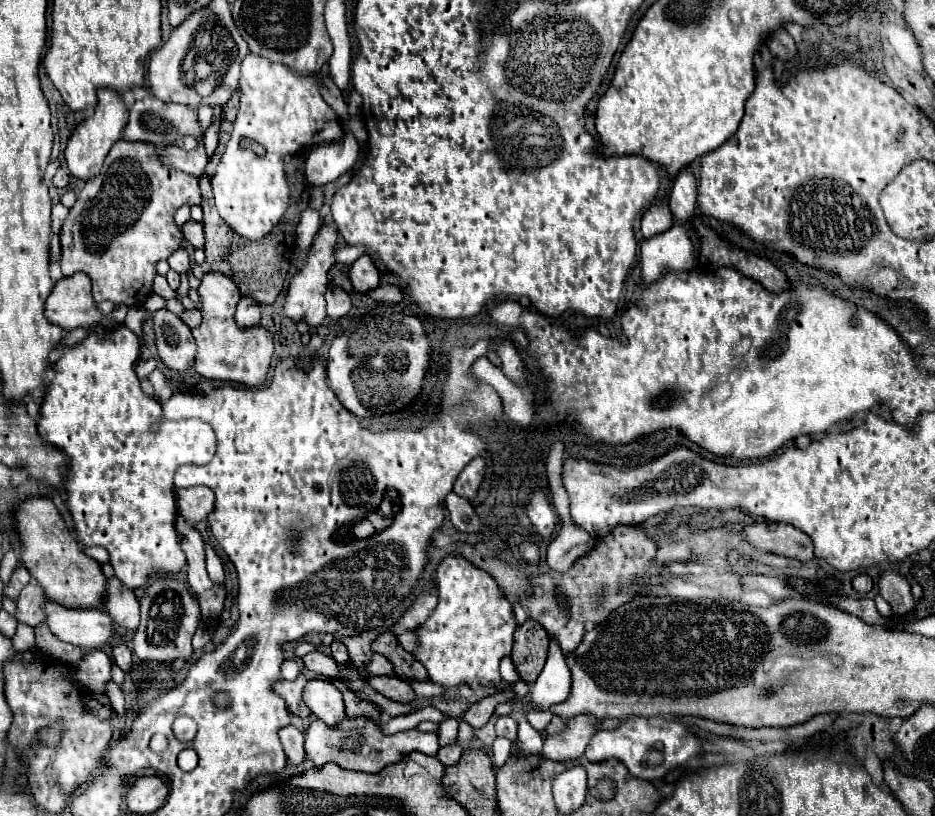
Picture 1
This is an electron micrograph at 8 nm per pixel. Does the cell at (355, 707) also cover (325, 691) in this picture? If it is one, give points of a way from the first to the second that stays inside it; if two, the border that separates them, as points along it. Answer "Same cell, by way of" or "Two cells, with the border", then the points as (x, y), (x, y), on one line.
Two cells, with the border (330, 680), (330, 682), (335, 687), (337, 687), (339, 691), (343, 693), (343, 701), (345, 703), (345, 712), (347, 716)

